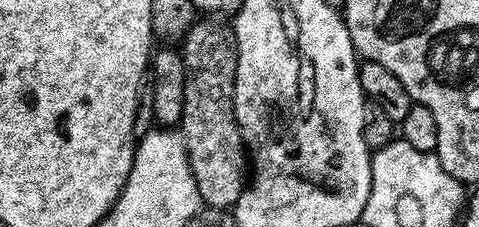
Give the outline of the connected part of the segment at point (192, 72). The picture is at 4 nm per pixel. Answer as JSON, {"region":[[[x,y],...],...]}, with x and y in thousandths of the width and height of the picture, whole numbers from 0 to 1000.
{"region":[[[420,75],[397,119],[382,176],[386,247],[386,405],[382,410],[382,515],[374,546],[380,604],[390,639],[390,692],[407,815],[415,815],[420,890],[428,912],[484,921],[516,819],[516,775],[524,718],[516,696],[516,652],[503,612],[503,573],[491,515],[486,379],[495,317],[495,172],[484,115],[453,75]]]}

